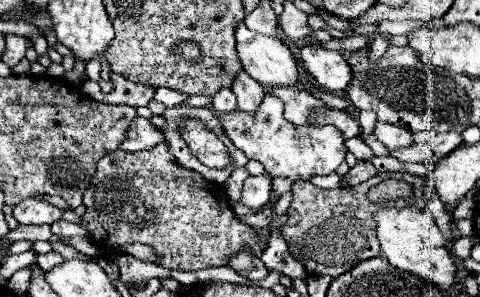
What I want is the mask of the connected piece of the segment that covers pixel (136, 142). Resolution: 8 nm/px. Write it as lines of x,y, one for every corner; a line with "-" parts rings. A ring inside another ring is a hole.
135,116
133,124
129,126
127,138
121,144
121,150
125,152
137,152
137,150
149,150
155,144
163,140
163,134
159,128
155,128
147,118

